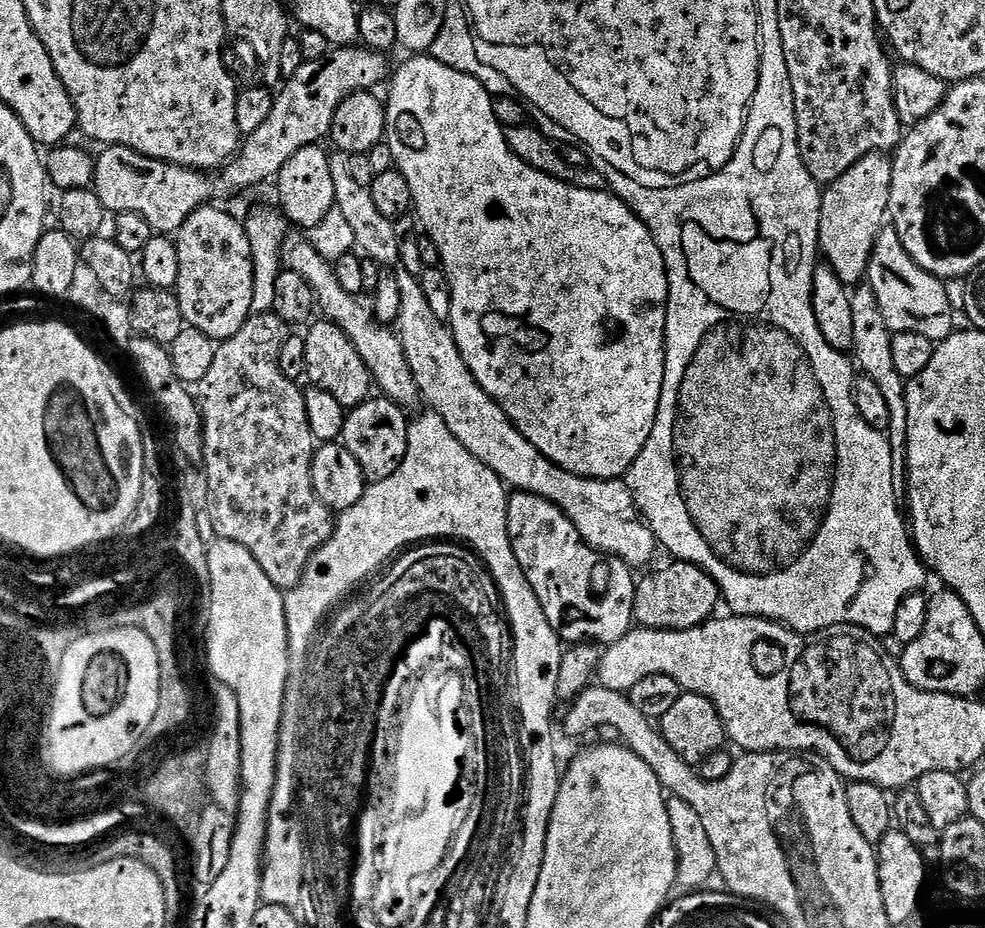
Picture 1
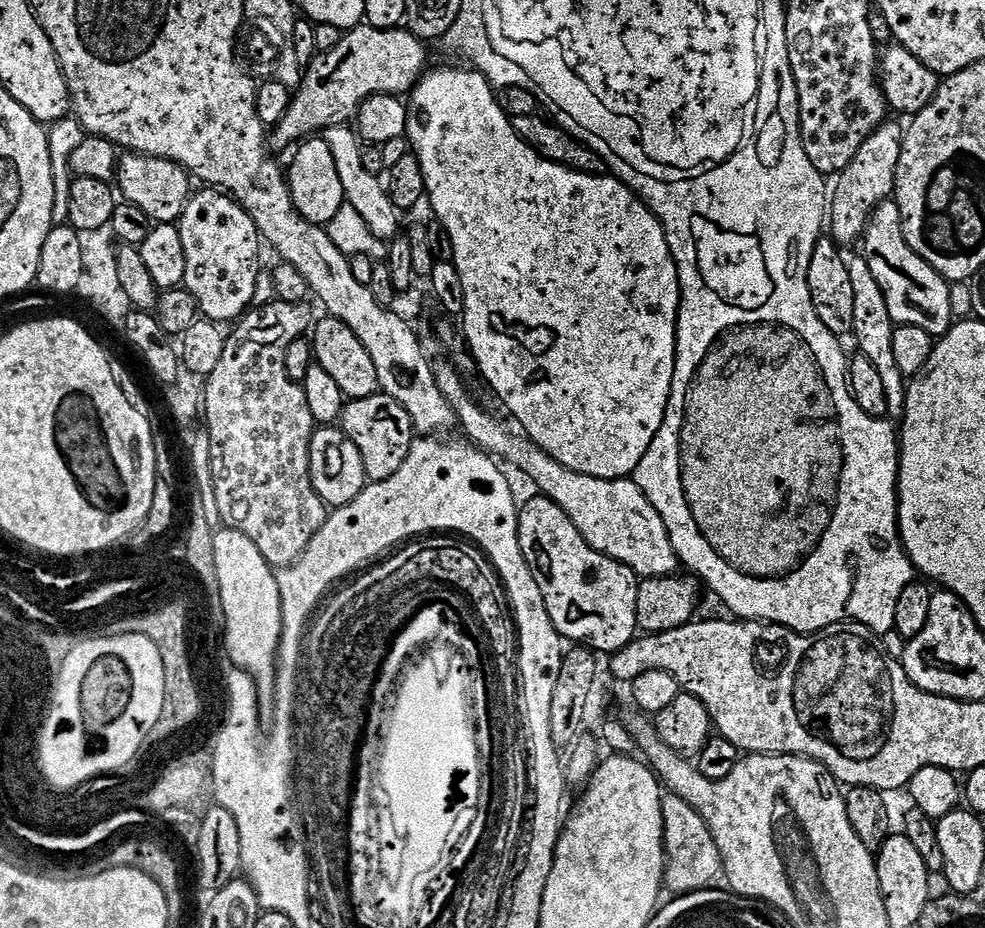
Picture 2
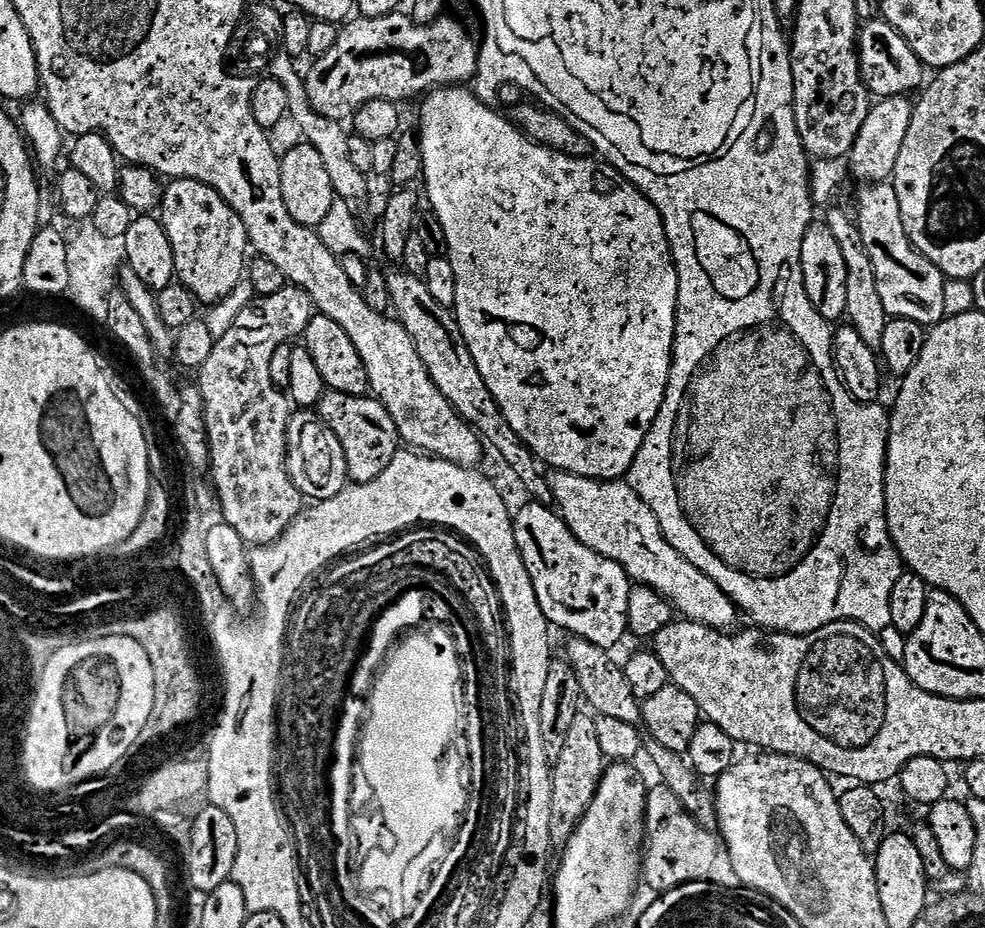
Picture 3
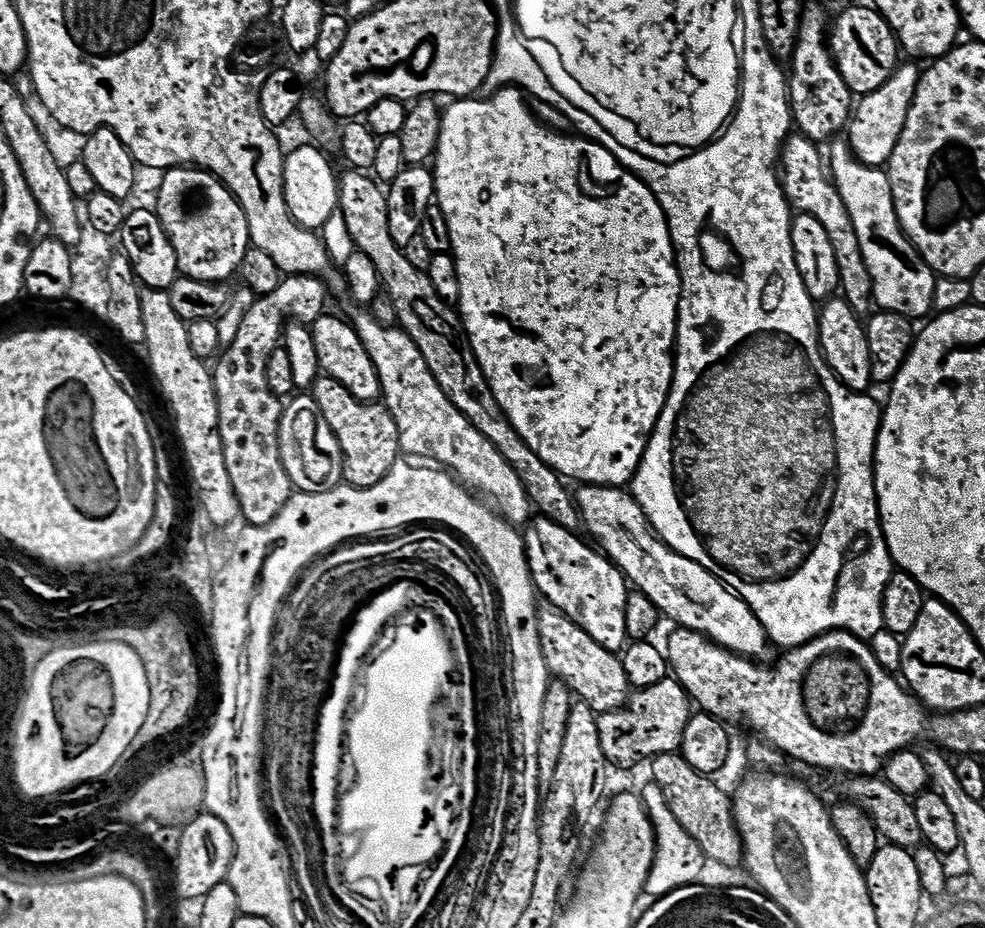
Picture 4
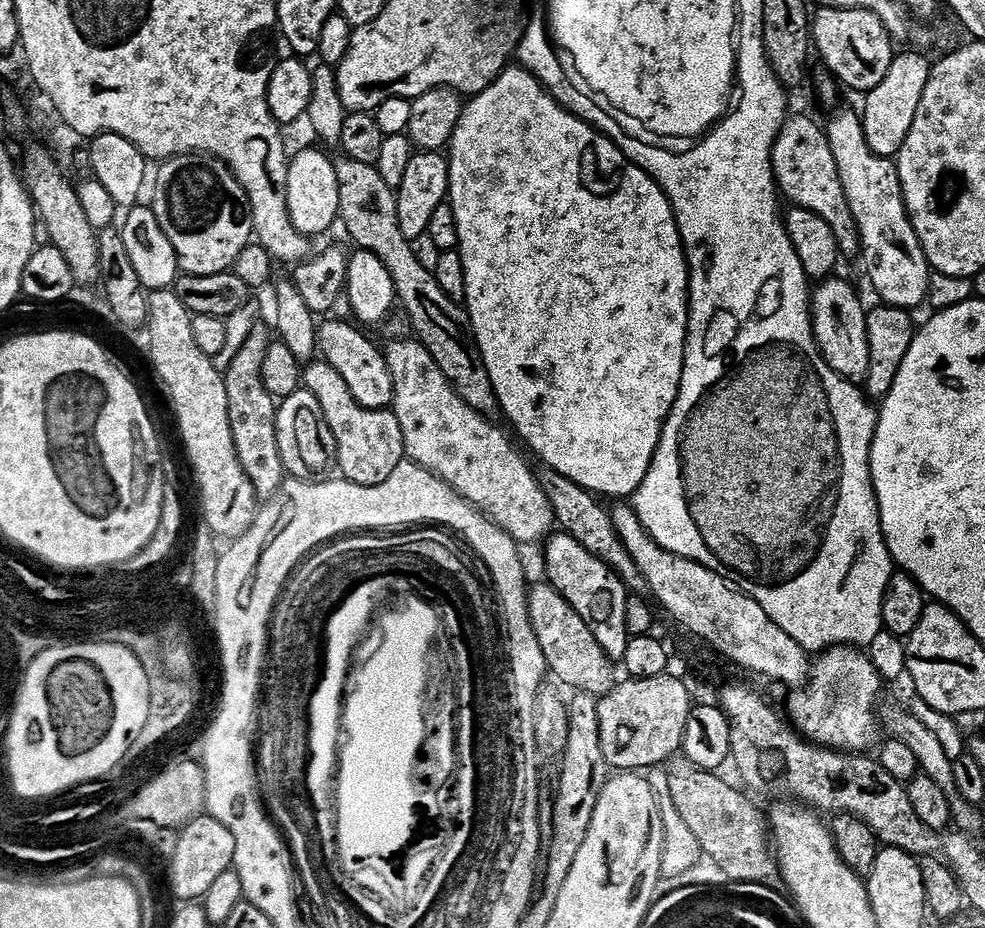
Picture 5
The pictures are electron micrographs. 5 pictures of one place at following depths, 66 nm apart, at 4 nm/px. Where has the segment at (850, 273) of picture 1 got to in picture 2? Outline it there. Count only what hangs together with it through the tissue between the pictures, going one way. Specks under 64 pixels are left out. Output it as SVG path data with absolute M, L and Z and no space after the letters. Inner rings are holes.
M885 122L875 128L862 142L858 154L835 177L836 189L830 192L830 224L833 237L863 237L868 221L878 204L883 204L896 191L896 171L900 161L900 149L904 147L905 129Z

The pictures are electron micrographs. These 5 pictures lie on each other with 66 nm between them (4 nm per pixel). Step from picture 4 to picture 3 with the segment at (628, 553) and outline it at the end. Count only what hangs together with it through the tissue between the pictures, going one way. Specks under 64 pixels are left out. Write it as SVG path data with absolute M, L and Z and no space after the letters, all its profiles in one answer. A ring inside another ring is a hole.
M553 471L551 475L547 477L547 482L555 507L562 513L571 532L585 546L607 560L618 562L624 567L629 581L652 588L683 619L717 630L737 627L738 609L731 596L727 596L709 576L670 546L662 534L658 518L631 484L615 480L591 480L569 472Z

